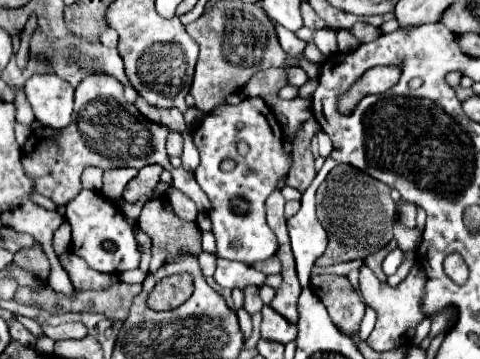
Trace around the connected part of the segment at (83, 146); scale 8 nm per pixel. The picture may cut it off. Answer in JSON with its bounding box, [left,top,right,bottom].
[22,75,210,213]

